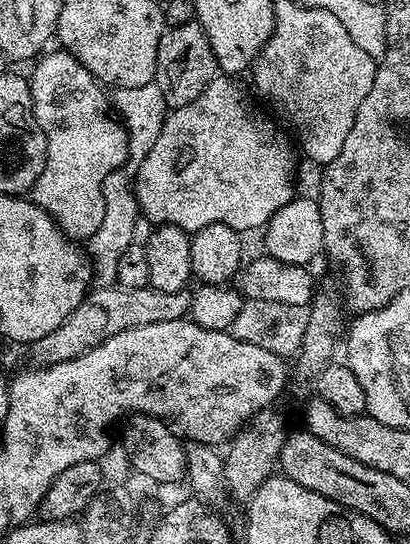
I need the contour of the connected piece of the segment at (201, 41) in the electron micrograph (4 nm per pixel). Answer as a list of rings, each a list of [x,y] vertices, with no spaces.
[[[197,20],[184,26],[167,27],[160,38],[160,46],[156,54],[156,74],[154,83],[160,86],[160,94],[164,94],[167,109],[188,106],[188,102],[196,102],[200,94],[219,75],[218,63],[212,54],[212,46],[208,42],[208,34],[199,26]]]

